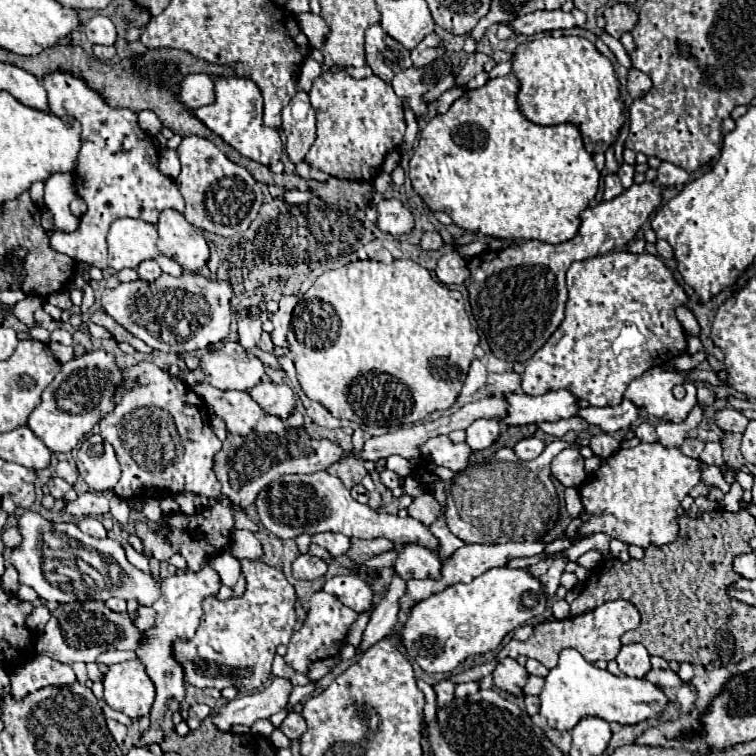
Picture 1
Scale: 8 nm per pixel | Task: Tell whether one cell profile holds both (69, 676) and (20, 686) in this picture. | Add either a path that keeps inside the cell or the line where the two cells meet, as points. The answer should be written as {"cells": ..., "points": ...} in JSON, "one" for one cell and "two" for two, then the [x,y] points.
{"cells":"one","points":[[58,672],[33,668]]}

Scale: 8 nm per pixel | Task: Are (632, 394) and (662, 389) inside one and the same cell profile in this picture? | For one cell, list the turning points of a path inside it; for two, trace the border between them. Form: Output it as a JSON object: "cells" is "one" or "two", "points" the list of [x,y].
{"cells":"one","points":[[647,393]]}

